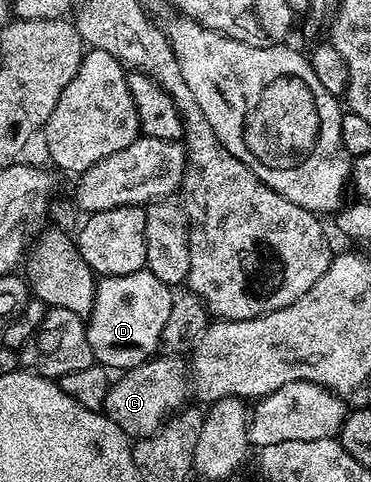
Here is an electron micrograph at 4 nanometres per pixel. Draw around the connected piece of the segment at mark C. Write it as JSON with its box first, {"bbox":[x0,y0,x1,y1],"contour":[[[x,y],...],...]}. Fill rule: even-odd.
{"bbox":[103,354,190,438],"contour":[[[160,354],[138,368],[129,368],[111,381],[104,399],[103,413],[130,438],[152,436],[169,416],[180,411],[190,400],[190,368],[179,355]]]}

